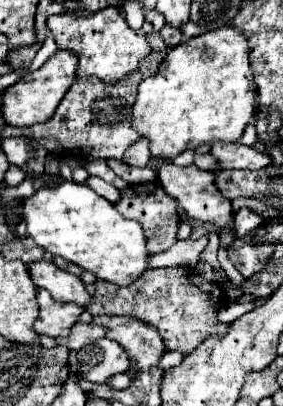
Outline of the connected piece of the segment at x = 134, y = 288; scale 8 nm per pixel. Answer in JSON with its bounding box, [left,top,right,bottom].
[86,267,226,355]

